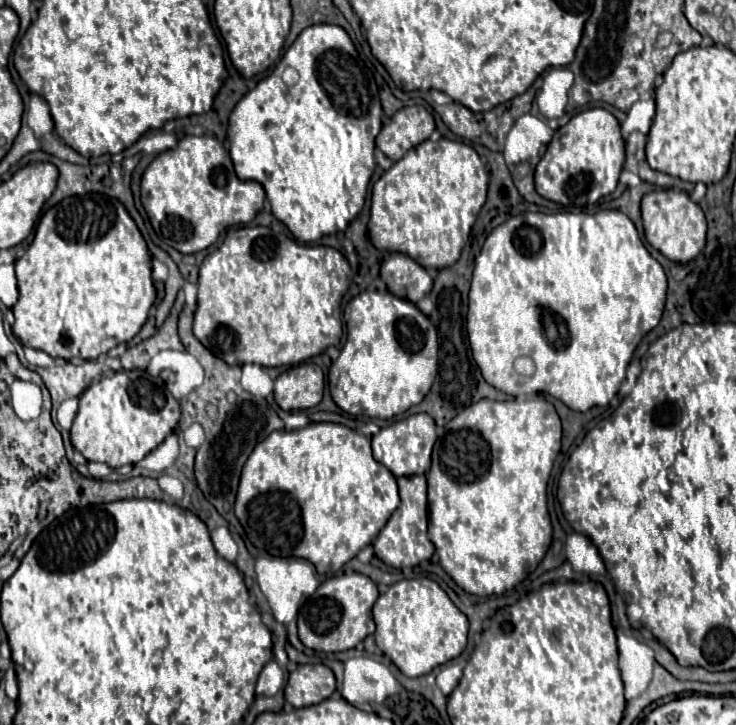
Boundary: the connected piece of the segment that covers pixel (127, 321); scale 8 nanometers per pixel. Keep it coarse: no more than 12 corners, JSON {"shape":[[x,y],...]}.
{"shape":[[120,200],[48,208],[14,334],[64,360],[130,342],[156,300]]}

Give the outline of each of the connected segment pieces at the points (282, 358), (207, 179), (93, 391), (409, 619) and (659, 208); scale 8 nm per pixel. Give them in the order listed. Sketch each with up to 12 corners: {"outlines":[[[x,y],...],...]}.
{"outlines":[[[264,226],[204,258],[194,336],[230,366],[338,346],[353,272]],[[212,136],[142,176],[142,204],[182,254],[248,224],[264,188]],[[116,372],[80,394],[88,462],[138,464],[176,430],[160,378]],[[430,578],[376,600],[378,648],[410,678],[466,650],[468,618]],[[684,192],[642,198],[646,240],[690,262],[706,244],[702,208]]]}

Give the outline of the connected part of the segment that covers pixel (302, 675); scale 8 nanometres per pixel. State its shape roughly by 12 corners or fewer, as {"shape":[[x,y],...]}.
{"shape":[[302,664],[284,694],[294,708],[320,704],[336,690],[328,666]]}

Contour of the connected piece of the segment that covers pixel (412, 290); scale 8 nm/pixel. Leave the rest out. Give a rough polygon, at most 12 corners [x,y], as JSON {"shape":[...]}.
{"shape":[[390,254],[380,278],[392,294],[418,302],[430,274],[406,254]]}

